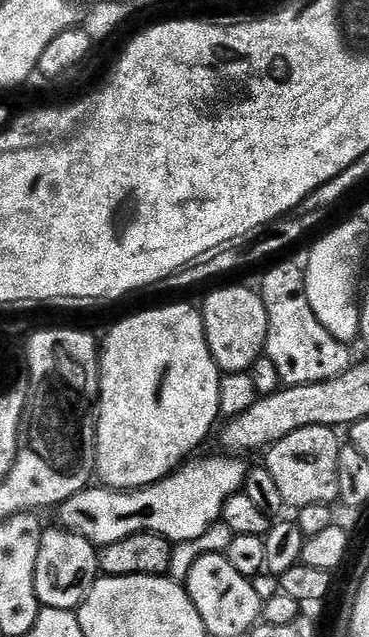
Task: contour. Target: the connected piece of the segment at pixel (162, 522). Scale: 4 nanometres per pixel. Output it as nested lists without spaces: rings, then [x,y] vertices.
[[[233,453],[225,454],[229,455],[194,458],[178,467],[166,479],[150,487],[141,487],[138,491],[114,491],[112,487],[104,485],[90,485],[61,503],[60,526],[87,537],[87,541],[98,548],[144,531],[162,535],[170,541],[202,537],[220,520],[225,502],[238,494],[245,485],[247,463],[241,460],[244,458]]]

